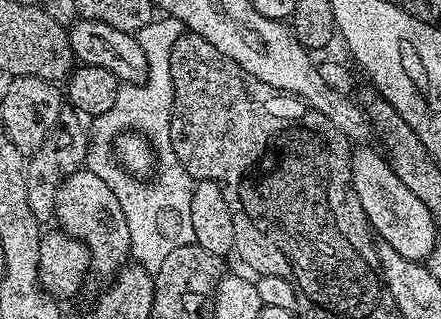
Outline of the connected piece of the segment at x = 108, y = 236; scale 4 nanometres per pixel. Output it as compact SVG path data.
M81 169L66 178L58 190L55 216L60 230L87 246L91 254L91 271L94 274L111 277L123 270L131 253L132 237L117 195L101 180L99 174Z

